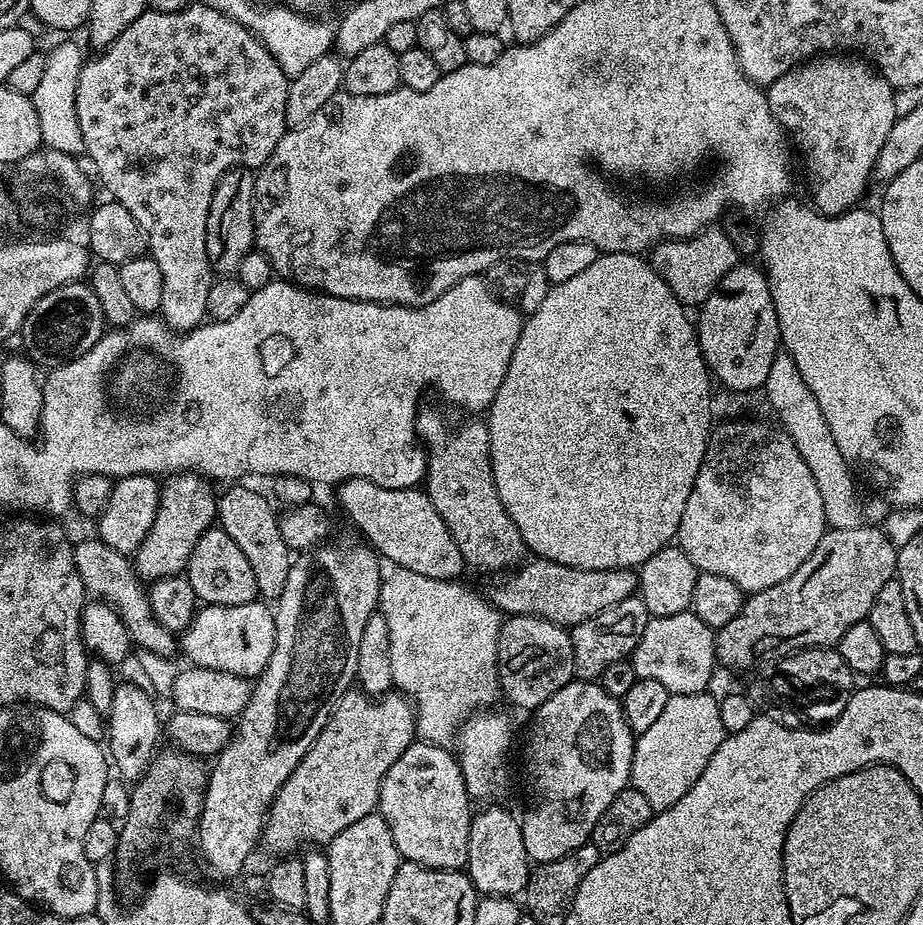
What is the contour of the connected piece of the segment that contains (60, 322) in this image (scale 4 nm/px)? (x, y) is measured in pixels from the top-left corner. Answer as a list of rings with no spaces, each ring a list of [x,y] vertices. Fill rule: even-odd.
[[[77,282],[58,286],[58,290],[50,290],[50,294],[46,294],[46,298],[38,298],[38,302],[30,310],[30,314],[26,314],[24,325],[20,327],[18,336],[19,339],[24,339],[25,349],[23,348],[23,351],[28,359],[37,366],[45,364],[45,369],[51,370],[58,364],[66,364],[68,361],[86,354],[104,337],[105,331],[106,321],[102,314],[102,305],[98,302],[98,294],[94,294],[91,283]]]

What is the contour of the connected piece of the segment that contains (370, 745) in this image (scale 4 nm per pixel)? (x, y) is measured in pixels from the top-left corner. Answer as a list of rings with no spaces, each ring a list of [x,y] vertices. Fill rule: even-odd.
[[[349,690],[345,692],[343,698],[336,703],[336,708],[330,714],[330,718],[326,722],[322,734],[318,734],[314,746],[310,746],[310,750],[301,758],[299,766],[294,770],[294,774],[290,774],[290,778],[286,778],[286,782],[280,787],[278,794],[272,800],[272,806],[268,809],[267,816],[264,817],[263,847],[268,847],[272,852],[284,852],[280,854],[292,854],[295,853],[292,852],[295,848],[301,847],[300,849],[303,849],[305,846],[324,846],[327,845],[328,841],[333,840],[342,830],[346,830],[346,826],[358,822],[358,818],[366,818],[373,815],[378,808],[379,790],[382,789],[382,780],[385,778],[386,772],[390,770],[390,766],[393,766],[394,762],[397,762],[398,758],[401,758],[402,752],[407,747],[410,747],[416,739],[416,714],[407,696],[403,694],[387,694],[379,698],[373,698],[361,690]]]

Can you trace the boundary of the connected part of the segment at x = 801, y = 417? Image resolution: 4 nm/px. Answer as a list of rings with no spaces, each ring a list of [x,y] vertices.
[[[783,350],[776,352],[763,391],[776,411],[775,419],[779,427],[787,432],[794,446],[798,446],[798,454],[802,454],[806,466],[810,466],[814,482],[818,482],[818,494],[822,494],[825,525],[838,530],[860,528],[865,524],[866,516],[864,504],[856,493],[855,482],[852,481],[853,469],[849,468],[846,458],[842,458],[842,450],[838,450],[834,434],[830,434],[830,426],[826,423],[826,417],[822,415],[818,400],[811,393],[810,386],[806,386],[806,382],[803,381],[802,374],[799,373],[790,353]]]

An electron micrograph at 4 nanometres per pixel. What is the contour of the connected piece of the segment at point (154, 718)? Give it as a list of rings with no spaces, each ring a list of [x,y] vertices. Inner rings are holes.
[[[117,683],[114,696],[110,701],[110,710],[106,714],[107,751],[110,753],[111,763],[120,771],[120,776],[129,782],[135,782],[144,775],[149,762],[158,751],[156,739],[162,736],[162,718],[156,713],[153,697],[138,686],[130,683]]]

